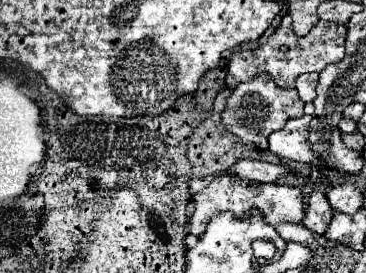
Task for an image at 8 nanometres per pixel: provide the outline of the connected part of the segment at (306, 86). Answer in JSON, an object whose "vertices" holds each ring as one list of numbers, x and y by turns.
{"vertices":[[304,74,298,78,296,82,296,90,298,90,298,96,304,103,313,102,316,97,316,88,319,81,319,74]]}

